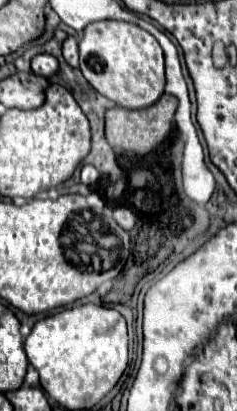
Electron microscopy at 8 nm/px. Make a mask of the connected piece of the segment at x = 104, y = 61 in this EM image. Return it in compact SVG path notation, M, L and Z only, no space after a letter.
M95 21L85 27L79 39L79 69L103 97L127 109L153 105L165 85L163 49L157 39L145 29L125 21Z

